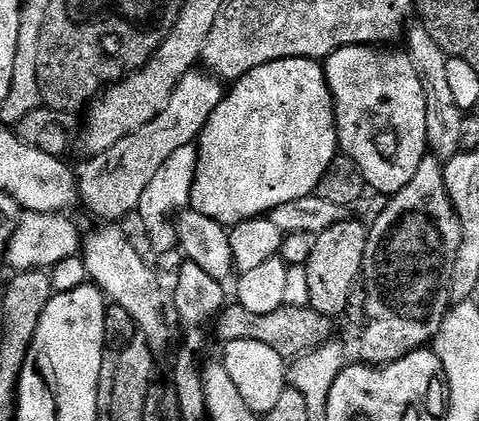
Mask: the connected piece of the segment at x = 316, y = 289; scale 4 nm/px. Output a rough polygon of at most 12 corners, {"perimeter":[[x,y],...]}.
{"perimeter":[[365,224],[315,236],[309,306],[337,319],[362,275]]}

